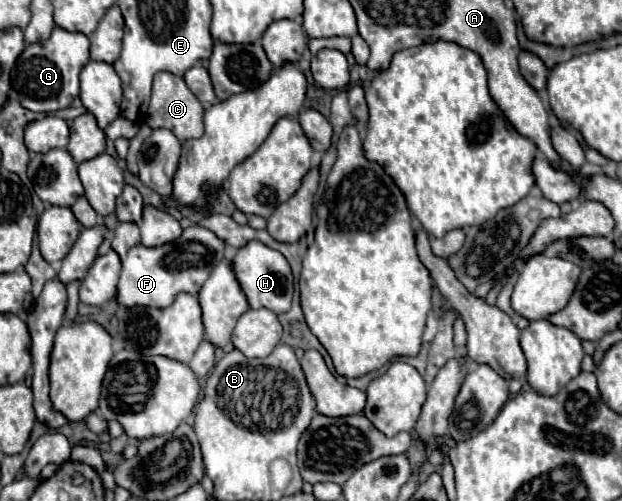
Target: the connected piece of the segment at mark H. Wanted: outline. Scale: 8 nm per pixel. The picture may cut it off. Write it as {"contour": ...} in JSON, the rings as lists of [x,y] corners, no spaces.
{"contour":[[[248,242],[246,246],[238,248],[238,252],[234,254],[232,262],[232,270],[236,274],[236,280],[240,282],[240,288],[244,290],[244,296],[248,298],[250,308],[268,308],[276,314],[286,312],[290,308],[292,302],[292,292],[294,292],[294,280],[292,280],[292,272],[290,272],[290,264],[286,262],[286,258],[268,248],[262,242]]]}

